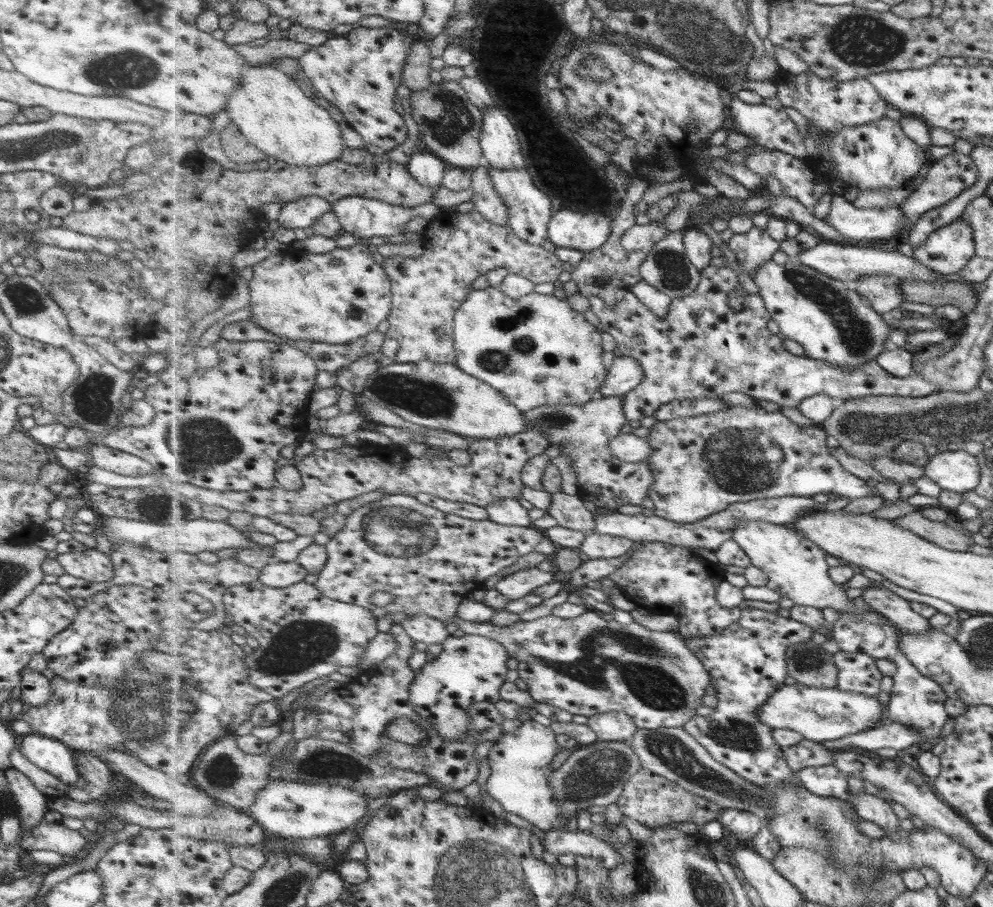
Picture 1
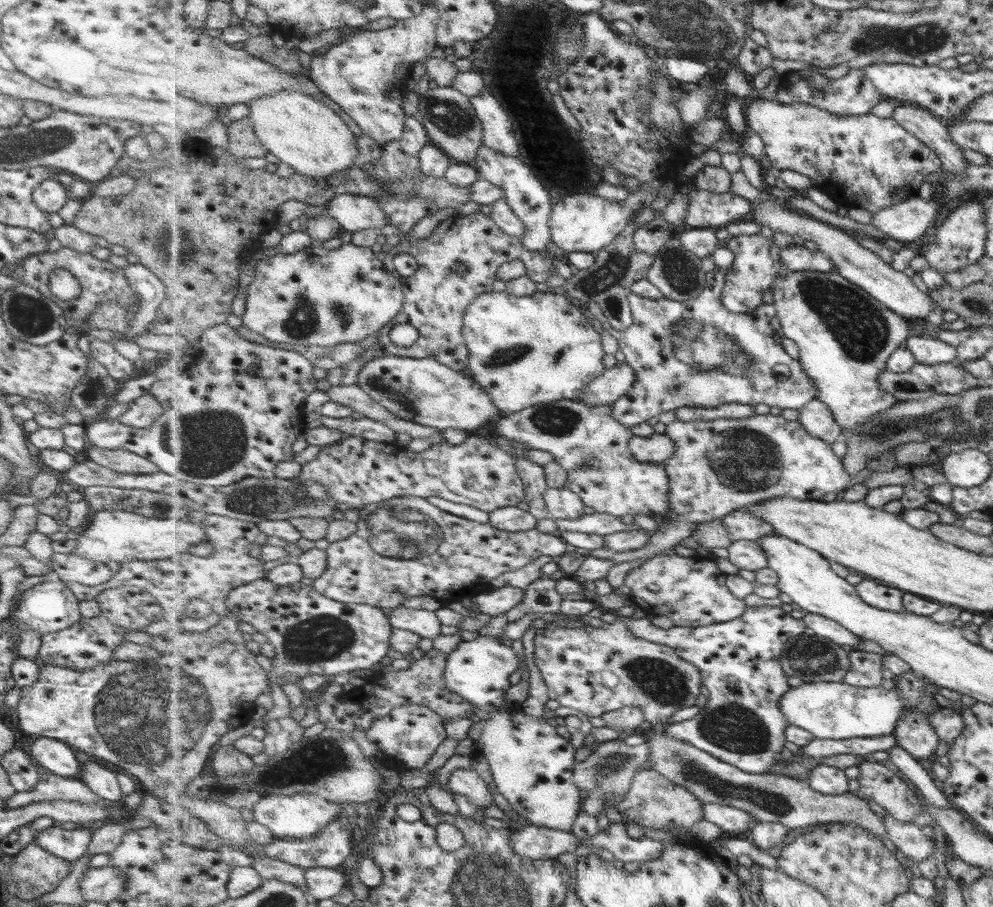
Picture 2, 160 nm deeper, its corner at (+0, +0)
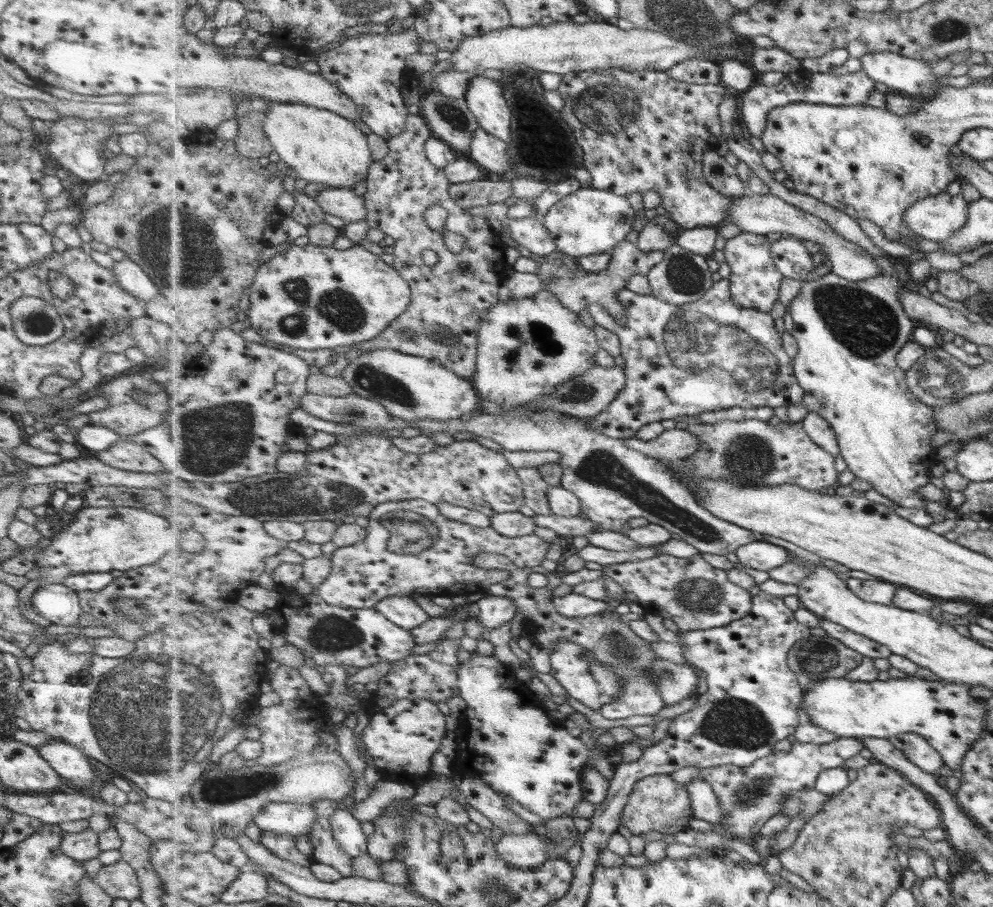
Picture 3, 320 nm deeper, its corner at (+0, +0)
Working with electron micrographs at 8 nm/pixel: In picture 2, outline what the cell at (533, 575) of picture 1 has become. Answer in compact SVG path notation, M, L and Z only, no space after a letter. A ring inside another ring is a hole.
M503 586L503 588L475 595L472 601L477 611L494 617L508 614L525 598L525 595L526 592L523 592L522 588Z

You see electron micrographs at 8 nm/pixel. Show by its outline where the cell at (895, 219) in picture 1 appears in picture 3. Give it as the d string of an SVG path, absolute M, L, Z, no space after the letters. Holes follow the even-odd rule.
M943 193L929 196L909 208L904 221L914 230L916 236L943 242L965 224L967 205L968 202L961 195Z

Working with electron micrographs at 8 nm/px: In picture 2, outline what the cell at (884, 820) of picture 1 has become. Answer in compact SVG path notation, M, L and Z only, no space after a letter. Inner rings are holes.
M891 809L886 810L888 813L881 820L887 828L888 838L915 864L925 862L935 852L935 841L927 838L921 827L899 821Z

